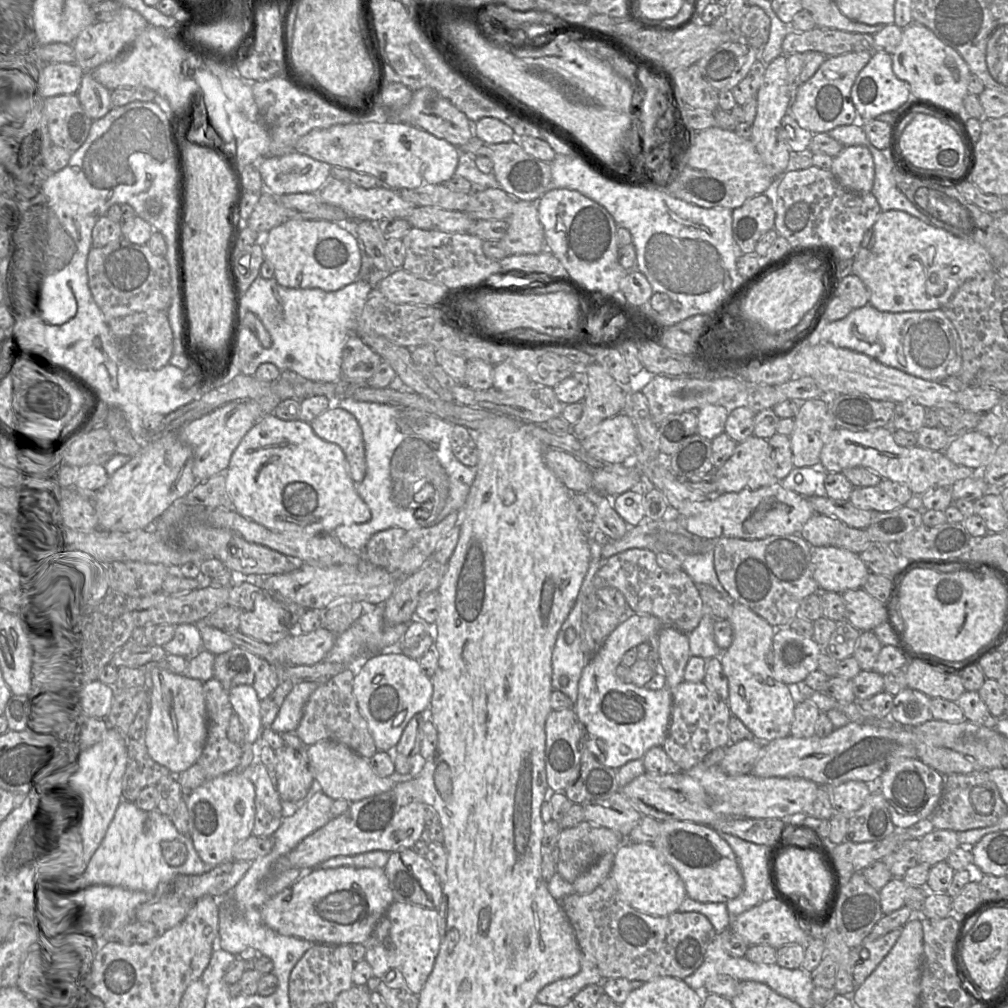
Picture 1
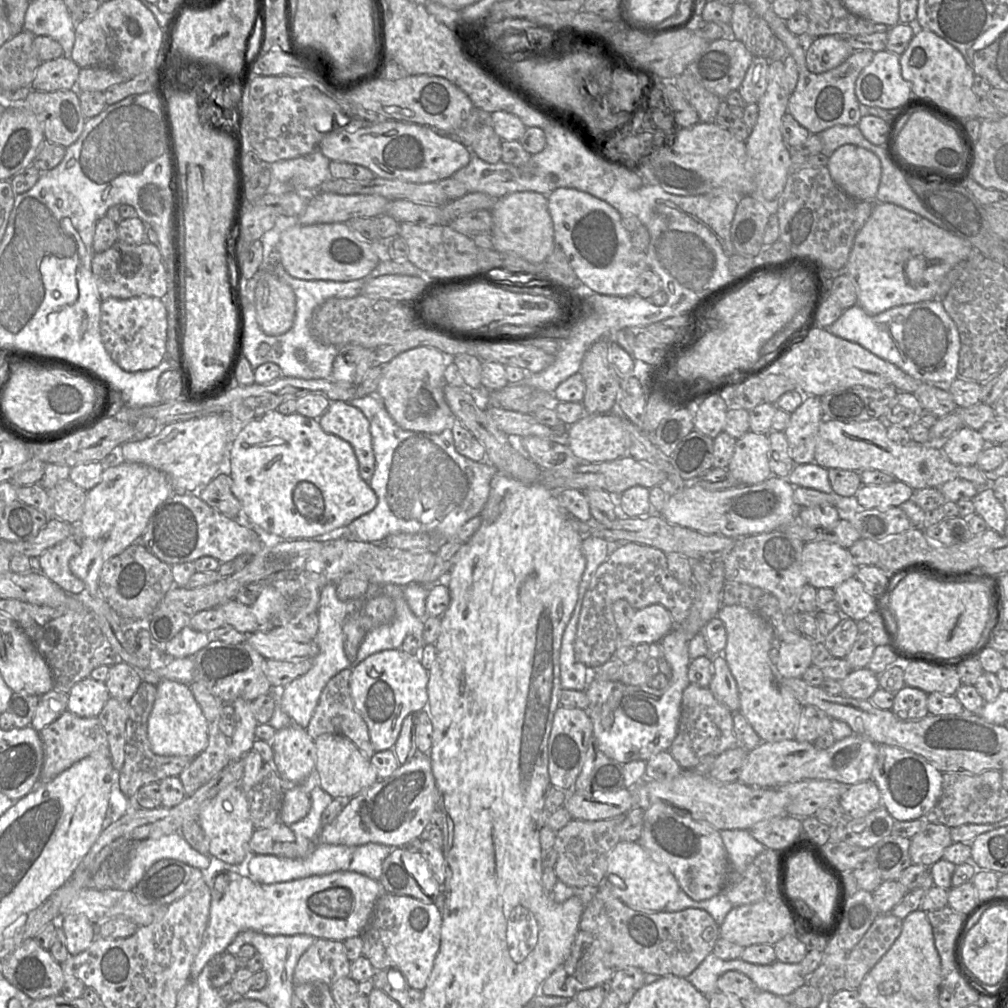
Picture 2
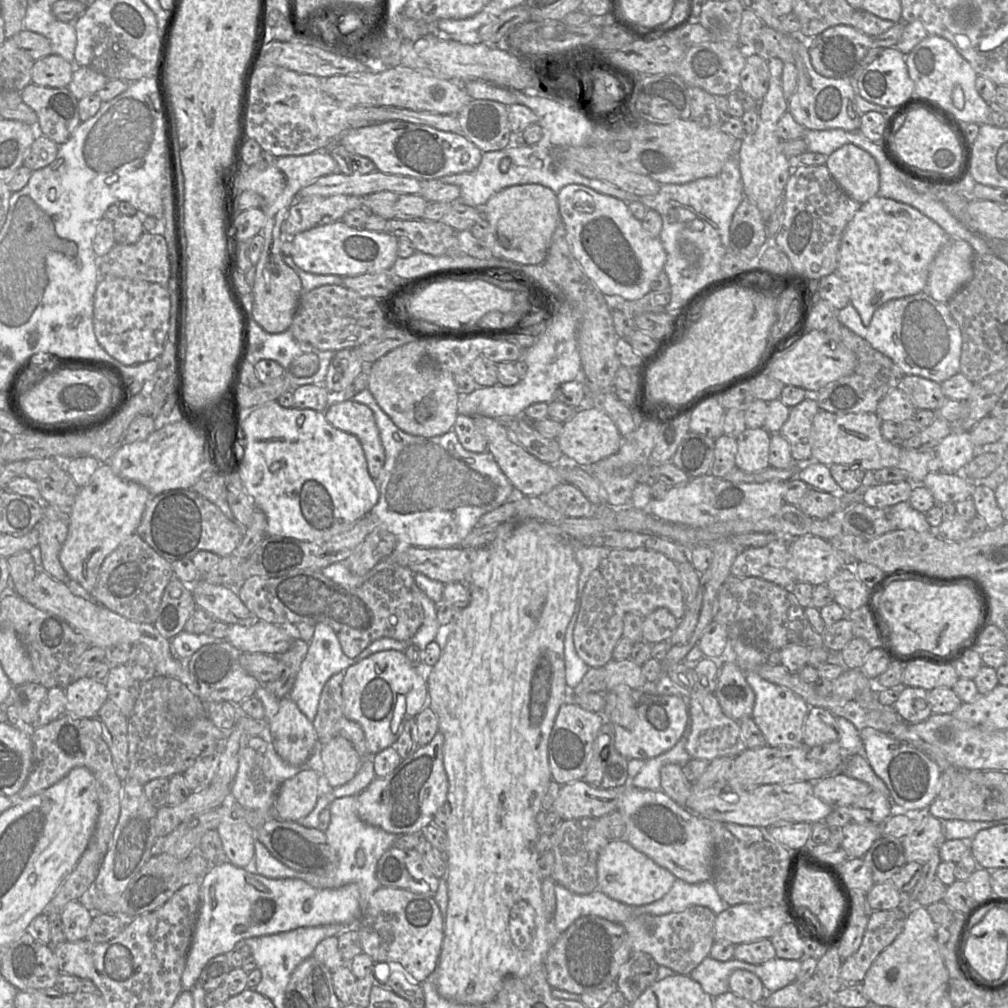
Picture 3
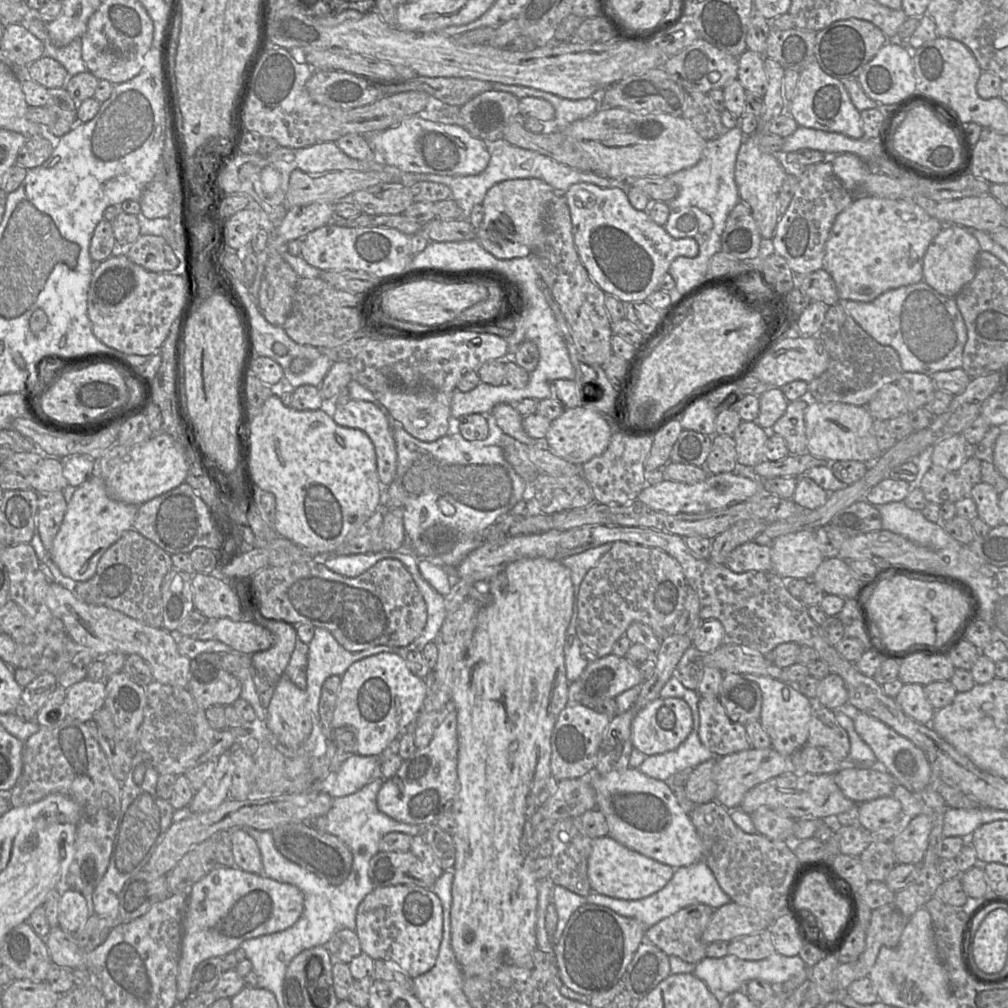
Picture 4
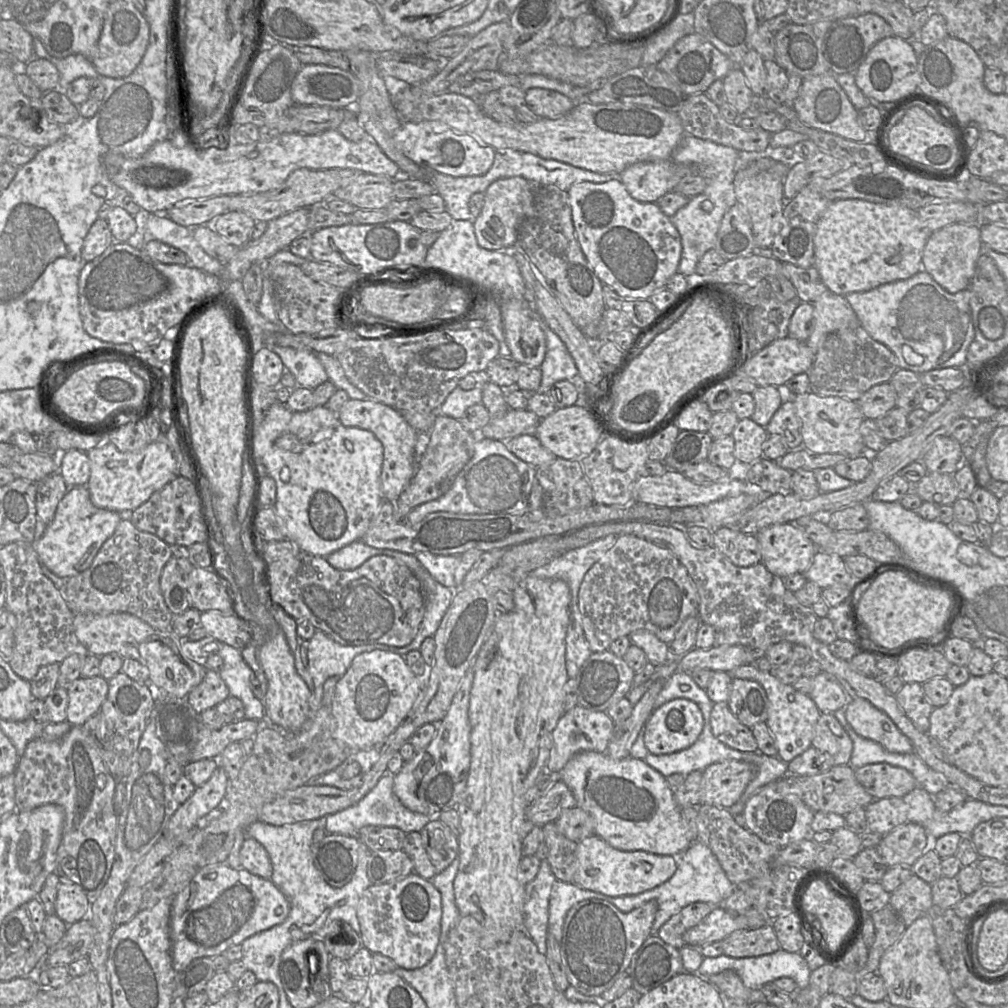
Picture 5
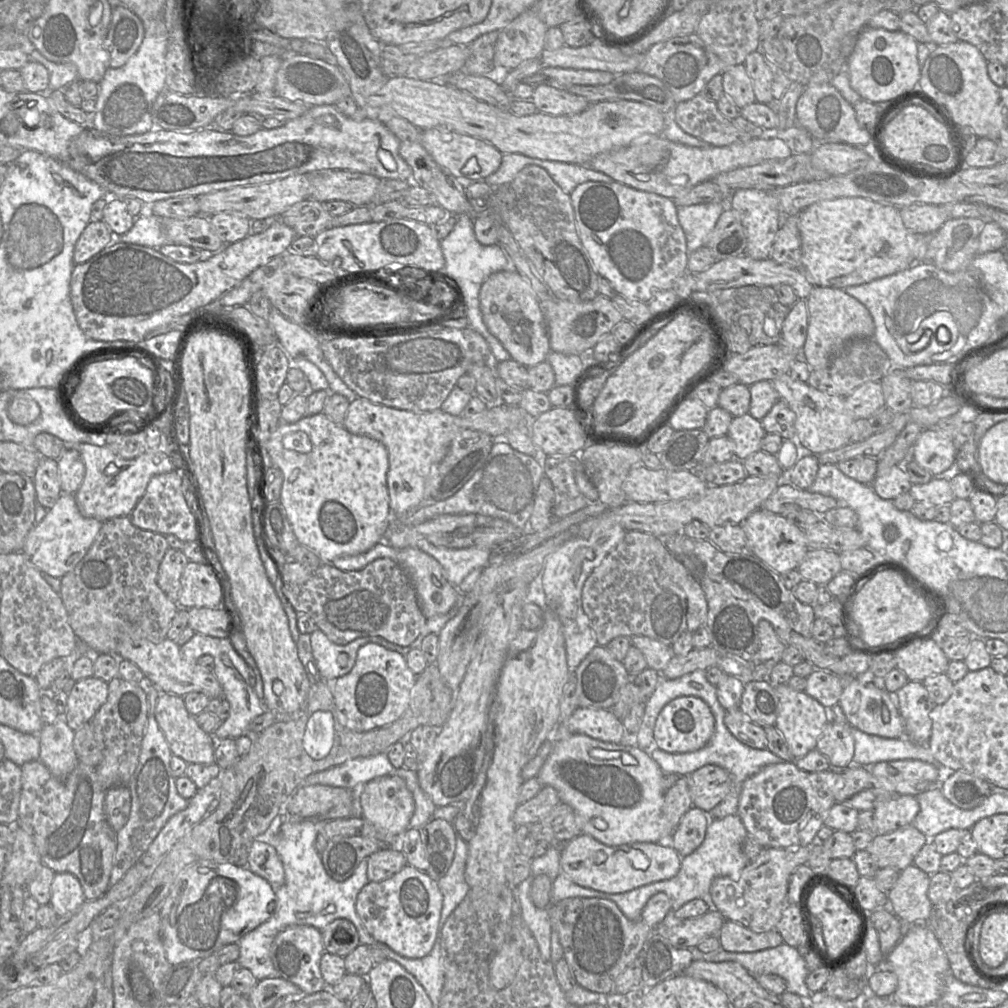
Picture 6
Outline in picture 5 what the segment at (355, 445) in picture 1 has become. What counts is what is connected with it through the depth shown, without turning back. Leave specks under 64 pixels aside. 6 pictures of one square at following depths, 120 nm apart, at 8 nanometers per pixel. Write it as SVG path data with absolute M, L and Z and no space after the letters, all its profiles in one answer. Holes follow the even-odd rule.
M349 399L337 413L345 427L371 431L383 445L381 486L383 500L395 503L416 471L416 461L422 454L422 435L415 431L395 408L375 400Z

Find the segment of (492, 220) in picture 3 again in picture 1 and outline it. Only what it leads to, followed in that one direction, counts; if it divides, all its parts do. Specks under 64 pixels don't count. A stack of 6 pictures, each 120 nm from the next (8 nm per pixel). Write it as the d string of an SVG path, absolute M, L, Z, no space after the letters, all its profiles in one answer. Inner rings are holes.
M516 201L512 213L505 220L508 231L503 241L510 255L538 254L546 249L537 202Z

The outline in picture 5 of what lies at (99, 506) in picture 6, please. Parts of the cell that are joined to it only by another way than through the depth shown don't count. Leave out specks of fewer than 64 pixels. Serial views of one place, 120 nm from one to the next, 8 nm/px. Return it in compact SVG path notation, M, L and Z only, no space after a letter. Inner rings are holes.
M107 439L87 451L90 478L87 488L92 504L126 516L146 502L150 496L178 475L178 466L169 446L162 440L150 441L143 449L122 452Z

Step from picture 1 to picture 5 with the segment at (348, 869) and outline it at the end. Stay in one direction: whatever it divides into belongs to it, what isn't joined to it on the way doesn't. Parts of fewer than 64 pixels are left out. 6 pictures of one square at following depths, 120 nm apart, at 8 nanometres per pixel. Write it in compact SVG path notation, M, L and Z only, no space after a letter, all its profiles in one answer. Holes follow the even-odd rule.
M208 865L201 868L191 881L171 899L170 938L172 965L176 972L183 971L194 959L215 957L230 946L282 923L290 905L282 891L270 880L228 865Z

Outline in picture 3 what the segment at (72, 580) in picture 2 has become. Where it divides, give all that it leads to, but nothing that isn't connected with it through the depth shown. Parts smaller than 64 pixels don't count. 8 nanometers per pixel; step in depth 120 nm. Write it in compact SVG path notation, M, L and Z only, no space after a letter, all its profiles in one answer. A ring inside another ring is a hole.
M43 505L43 517L37 524L42 564L49 575L65 584L70 578L61 565L59 554L67 538L69 524L68 513L57 506Z

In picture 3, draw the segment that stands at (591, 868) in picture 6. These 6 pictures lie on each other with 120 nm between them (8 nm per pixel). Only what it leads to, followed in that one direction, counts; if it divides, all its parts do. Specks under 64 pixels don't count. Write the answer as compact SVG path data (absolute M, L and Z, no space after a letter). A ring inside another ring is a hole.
M624 839L610 840L597 861L598 890L621 903L631 906L650 904L668 893L676 877L667 869L635 849Z

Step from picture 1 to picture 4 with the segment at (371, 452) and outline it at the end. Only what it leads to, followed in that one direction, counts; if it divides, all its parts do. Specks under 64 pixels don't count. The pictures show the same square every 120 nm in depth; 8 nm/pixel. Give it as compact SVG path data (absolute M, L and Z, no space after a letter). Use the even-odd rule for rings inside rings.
M357 398L357 400L373 403L388 419L396 445L397 468L392 483L385 487L384 491L382 489L381 504L385 504L390 509L403 509L403 525L407 540L415 541L431 526L444 525L456 533L454 547L445 554L451 553L463 543L468 542L469 539L484 540L484 529L500 517L510 513L512 508L523 499L528 484L506 461L502 446L487 444L485 441L467 441L459 430L458 433L445 435L435 441L423 442L404 430L382 404L377 405L369 398Z

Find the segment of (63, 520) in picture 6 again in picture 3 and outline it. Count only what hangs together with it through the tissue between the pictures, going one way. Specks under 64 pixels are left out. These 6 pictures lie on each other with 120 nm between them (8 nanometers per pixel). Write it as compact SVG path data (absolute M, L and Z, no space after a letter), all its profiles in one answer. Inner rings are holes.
M101 463L91 476L89 483L79 488L70 512L70 524L67 538L61 548L59 559L62 567L71 580L79 583L87 592L94 589L100 567L105 558L112 553L121 542L136 533L146 504L150 499L149 491L138 483L118 477L108 463Z

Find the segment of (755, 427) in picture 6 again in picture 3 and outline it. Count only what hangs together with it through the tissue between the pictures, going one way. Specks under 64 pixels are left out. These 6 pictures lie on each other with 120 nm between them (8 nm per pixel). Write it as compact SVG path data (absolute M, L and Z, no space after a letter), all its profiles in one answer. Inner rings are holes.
M764 427L746 428L737 438L735 466L747 473L755 473L768 468L770 436Z

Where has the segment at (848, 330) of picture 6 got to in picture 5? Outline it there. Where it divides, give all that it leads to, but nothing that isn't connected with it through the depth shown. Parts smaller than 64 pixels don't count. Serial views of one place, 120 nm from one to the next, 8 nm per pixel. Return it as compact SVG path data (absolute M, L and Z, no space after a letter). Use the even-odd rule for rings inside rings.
M827 290L813 302L813 306L814 327L806 344L815 354L828 334L841 328L861 325L853 308L843 295Z

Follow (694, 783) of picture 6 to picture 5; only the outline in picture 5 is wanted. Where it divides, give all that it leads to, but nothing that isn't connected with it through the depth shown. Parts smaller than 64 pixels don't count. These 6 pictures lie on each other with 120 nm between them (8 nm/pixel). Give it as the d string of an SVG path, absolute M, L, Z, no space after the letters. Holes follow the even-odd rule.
M739 760L713 763L703 770L702 804L728 809L755 776L755 767Z

